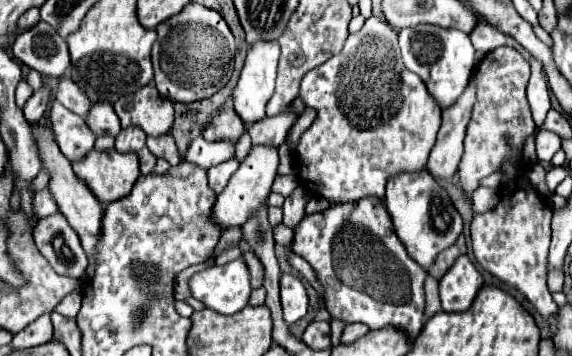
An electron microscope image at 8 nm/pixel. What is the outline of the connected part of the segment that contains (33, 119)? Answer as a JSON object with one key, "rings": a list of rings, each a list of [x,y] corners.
{"rings":[[[42,87],[38,93],[34,93],[34,95],[28,99],[28,103],[26,103],[26,107],[24,107],[24,117],[26,117],[26,121],[28,121],[30,125],[36,125],[36,123],[42,119],[44,111],[46,111],[48,99],[50,99],[50,89],[48,89],[48,87]]]}

